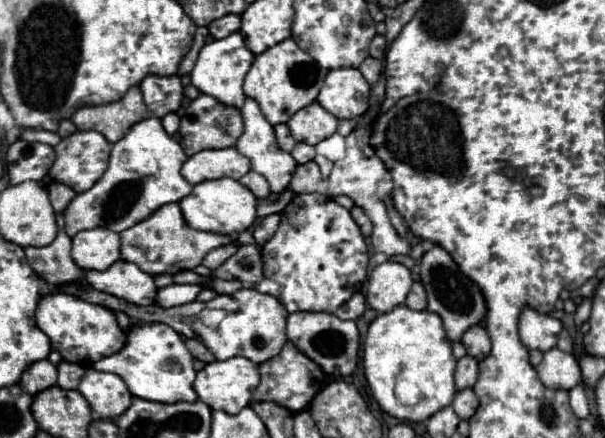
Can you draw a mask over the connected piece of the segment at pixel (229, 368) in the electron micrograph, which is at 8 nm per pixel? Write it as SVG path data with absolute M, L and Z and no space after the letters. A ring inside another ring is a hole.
M231 357L227 361L207 363L197 373L193 389L199 395L199 399L205 405L209 405L211 409L221 409L221 411L227 411L227 413L235 415L243 407L249 405L251 395L253 395L253 391L255 391L257 385L259 385L259 367L255 363L251 363L249 359L245 359L245 357Z

